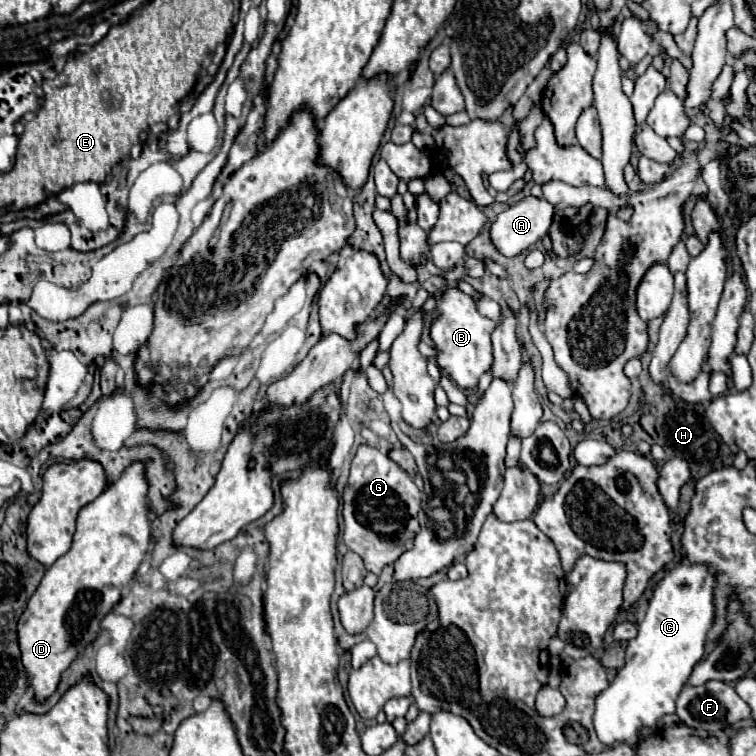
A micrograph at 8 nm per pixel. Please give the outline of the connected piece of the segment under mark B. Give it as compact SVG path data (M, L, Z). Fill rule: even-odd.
M447 286L435 292L437 294L437 308L441 310L441 318L431 324L431 338L435 346L439 348L439 368L451 376L451 380L459 388L475 388L481 374L491 368L493 356L491 356L491 332L497 326L493 320L481 316L473 304L473 298L463 294L461 290ZM445 292L443 298L439 294Z

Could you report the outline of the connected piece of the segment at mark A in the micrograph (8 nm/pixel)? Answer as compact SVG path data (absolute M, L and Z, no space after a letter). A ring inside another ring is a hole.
M527 196L519 202L511 204L491 224L491 240L493 240L495 248L505 256L515 256L521 250L527 250L529 246L533 246L537 240L541 240L549 232L549 228L553 224L555 210L557 210L555 204L547 202L545 198L535 198L535 196Z

